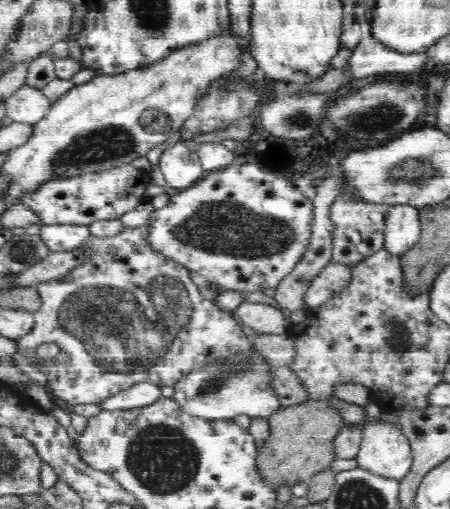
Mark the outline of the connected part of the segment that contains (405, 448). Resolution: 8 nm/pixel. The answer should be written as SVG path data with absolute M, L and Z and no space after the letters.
M389 422L367 423L362 428L362 443L355 458L358 467L374 476L385 477L386 479L401 481L405 474L412 469L413 455L410 442L401 432L399 426Z

